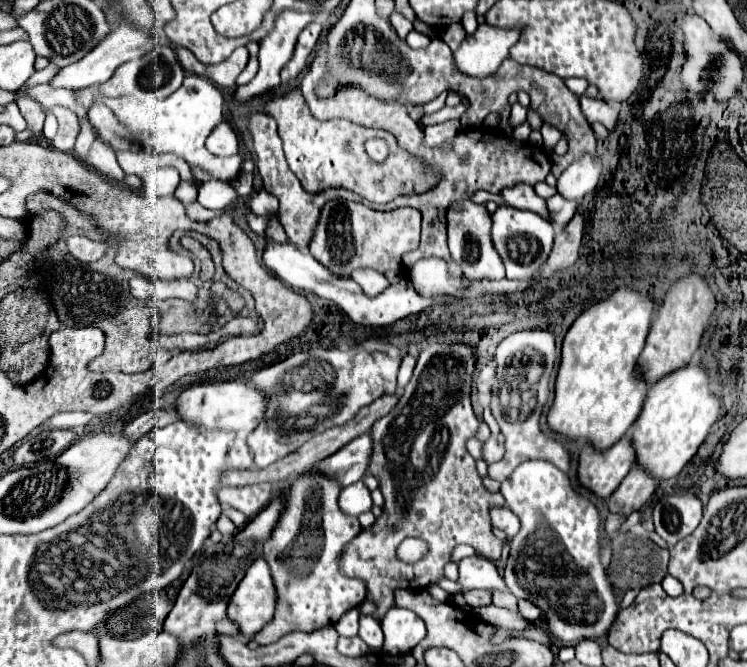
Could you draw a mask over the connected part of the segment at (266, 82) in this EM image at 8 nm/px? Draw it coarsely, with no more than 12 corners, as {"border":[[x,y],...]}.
{"border":[[283,10],[259,42],[259,72],[235,90],[237,102],[271,90],[309,22],[309,12]]}

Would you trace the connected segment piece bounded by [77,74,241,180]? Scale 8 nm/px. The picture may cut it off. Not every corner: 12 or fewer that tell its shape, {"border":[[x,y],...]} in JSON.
{"border":[[185,76],[167,98],[107,98],[101,102],[157,154],[173,152],[219,180],[241,156],[213,156],[205,140],[223,120],[223,94]]}

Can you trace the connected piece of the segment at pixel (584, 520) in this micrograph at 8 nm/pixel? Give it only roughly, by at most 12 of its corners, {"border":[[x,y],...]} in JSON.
{"border":[[545,460],[501,484],[503,574],[553,640],[605,640],[601,518]]}

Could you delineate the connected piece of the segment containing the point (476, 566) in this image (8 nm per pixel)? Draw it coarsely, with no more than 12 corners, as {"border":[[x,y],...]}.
{"border":[[483,556],[459,562],[459,584],[505,590],[495,564]]}

